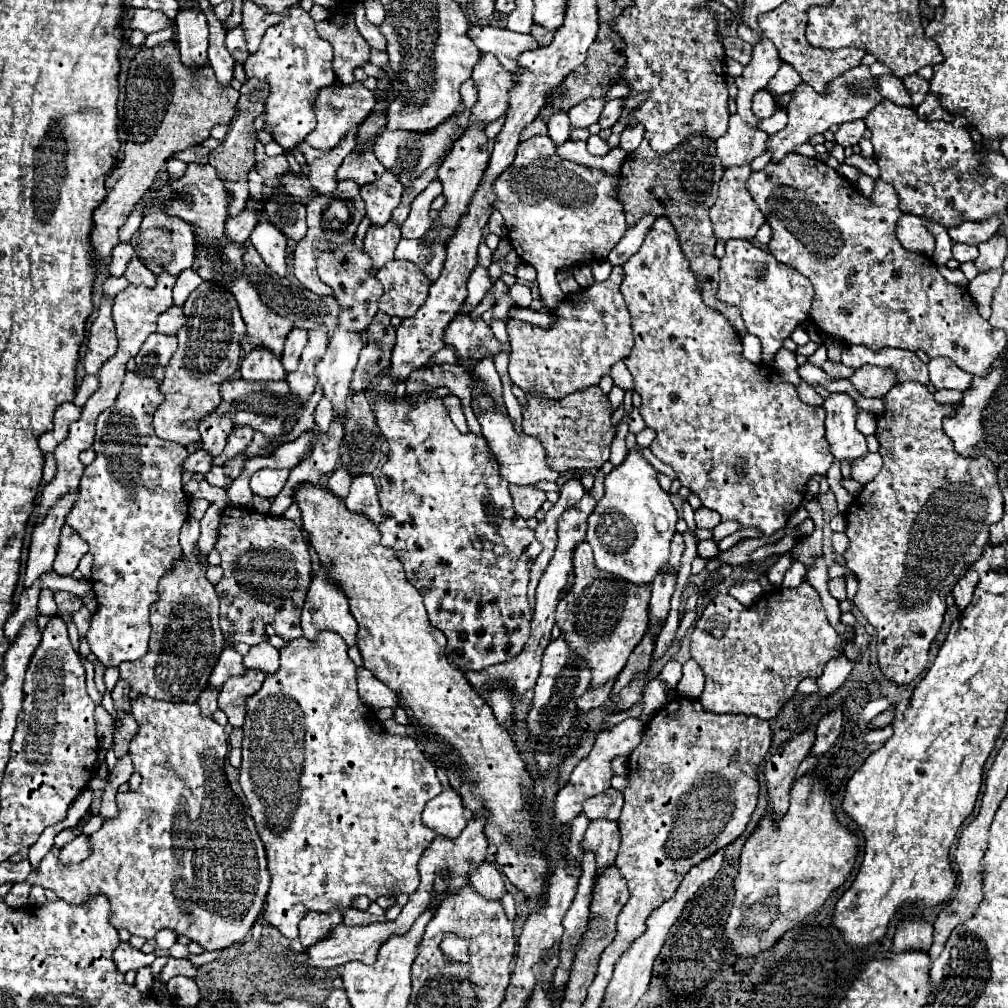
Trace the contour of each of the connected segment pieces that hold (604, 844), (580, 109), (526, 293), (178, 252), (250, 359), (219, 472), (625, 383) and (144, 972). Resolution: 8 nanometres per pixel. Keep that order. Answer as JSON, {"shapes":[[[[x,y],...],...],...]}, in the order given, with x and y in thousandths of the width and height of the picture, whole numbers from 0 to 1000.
{"shapes":[[[[589,813],[583,818],[583,824],[577,834],[577,842],[591,846],[593,866],[595,866],[599,864],[599,860],[609,856],[613,846],[613,836],[615,836],[615,826],[613,826],[611,814]]],[[[579,98],[577,102],[569,104],[565,110],[563,110],[563,116],[565,116],[565,122],[567,126],[585,126],[593,120],[597,108],[599,108],[599,98]]],[[[512,281],[512,283],[508,283],[506,285],[506,295],[510,297],[510,301],[512,303],[516,303],[516,305],[526,305],[526,301],[528,301],[528,293],[526,293],[526,285],[520,285],[520,283],[516,283],[516,281]]],[[[163,209],[147,211],[141,217],[141,225],[131,235],[129,243],[133,245],[135,255],[143,263],[147,263],[153,273],[159,273],[159,271],[179,273],[181,269],[190,265],[190,257],[192,257],[192,233],[190,233],[190,225],[187,225],[187,221],[183,221],[181,217],[165,213]]],[[[262,342],[250,346],[238,362],[238,370],[246,378],[278,378],[284,376],[278,356]]],[[[210,463],[210,467],[204,471],[204,477],[210,482],[224,485],[230,479],[230,475],[222,469],[222,463]]],[[[613,358],[613,360],[607,364],[605,374],[607,374],[609,382],[615,384],[617,388],[629,388],[629,378],[627,378],[627,372],[625,372],[625,368],[621,366],[619,358]]],[[[149,959],[137,961],[137,967],[135,967],[135,979],[137,979],[141,985],[145,985],[145,983],[151,981],[151,977],[153,977],[153,969],[151,969]]]]}

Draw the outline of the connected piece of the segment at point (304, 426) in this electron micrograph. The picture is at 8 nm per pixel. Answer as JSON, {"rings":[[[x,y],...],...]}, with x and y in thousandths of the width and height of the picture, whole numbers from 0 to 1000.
{"rings":[[[313,382],[310,394],[302,400],[302,404],[300,404],[300,408],[298,408],[298,412],[296,412],[292,424],[286,428],[286,432],[282,432],[280,439],[284,439],[284,438],[292,438],[292,436],[298,434],[300,428],[304,430],[306,426],[312,426],[312,424],[313,424],[313,420],[312,420],[312,408],[313,408],[313,402],[315,402],[317,396],[319,396],[319,386],[317,386],[317,382]]]}

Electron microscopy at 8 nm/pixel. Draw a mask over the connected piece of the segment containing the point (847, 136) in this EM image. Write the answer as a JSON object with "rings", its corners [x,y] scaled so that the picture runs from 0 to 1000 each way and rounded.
{"rings":[[[851,118],[849,122],[837,122],[833,124],[833,128],[827,132],[827,140],[835,146],[841,146],[841,144],[849,144],[855,134],[857,134],[859,126],[857,126],[857,120]]]}

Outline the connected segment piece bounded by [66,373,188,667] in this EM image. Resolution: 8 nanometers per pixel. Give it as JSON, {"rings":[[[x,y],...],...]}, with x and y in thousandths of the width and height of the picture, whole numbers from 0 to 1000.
{"rings":[[[125,370],[115,400],[95,416],[95,455],[85,463],[79,477],[79,495],[73,501],[73,507],[65,513],[65,519],[89,541],[93,553],[91,584],[97,596],[97,606],[91,610],[85,636],[103,662],[117,662],[123,656],[133,656],[145,650],[149,634],[147,608],[149,600],[157,594],[157,576],[181,549],[177,531],[181,519],[187,515],[187,493],[181,487],[179,471],[187,447],[183,441],[155,434],[151,414],[161,398],[163,392],[159,392],[157,378]]]}

